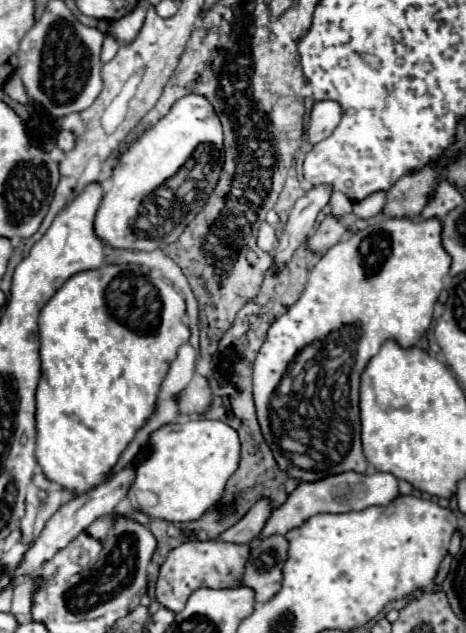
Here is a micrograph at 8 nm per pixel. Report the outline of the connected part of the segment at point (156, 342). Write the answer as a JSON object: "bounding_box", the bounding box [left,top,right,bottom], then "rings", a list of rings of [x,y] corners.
{"bounding_box":[37,265,189,495],"rings":[[[105,265],[101,269],[89,269],[89,271],[81,271],[75,273],[73,277],[69,277],[61,289],[47,301],[47,305],[41,309],[41,315],[38,318],[39,341],[41,341],[41,379],[37,387],[37,463],[41,465],[45,477],[71,491],[73,495],[81,495],[87,493],[89,489],[95,489],[97,485],[101,485],[103,481],[109,479],[111,469],[115,467],[115,463],[119,461],[121,453],[127,449],[127,445],[133,441],[135,433],[145,425],[145,421],[155,413],[155,403],[157,403],[157,393],[161,389],[161,383],[167,375],[167,369],[171,365],[171,361],[177,355],[177,349],[189,341],[189,329],[183,325],[181,317],[185,315],[185,299],[181,297],[181,293],[165,279],[157,277],[151,281],[149,279],[151,271],[147,271],[145,267],[139,265]]]}

